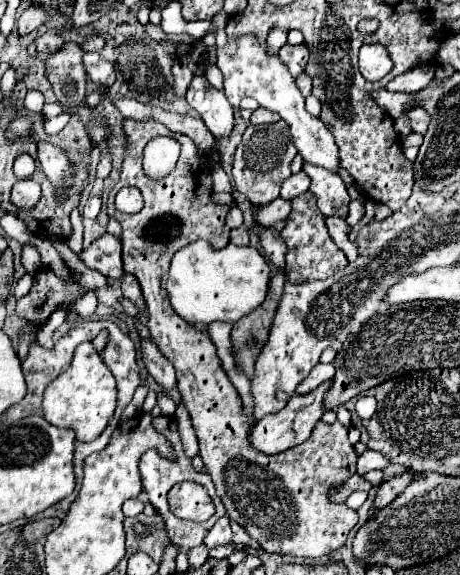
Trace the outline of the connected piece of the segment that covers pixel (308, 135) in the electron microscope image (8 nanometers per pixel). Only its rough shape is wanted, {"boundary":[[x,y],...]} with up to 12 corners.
{"boundary":[[254,34],[216,46],[224,94],[280,114],[298,154],[336,172],[334,136]]}

